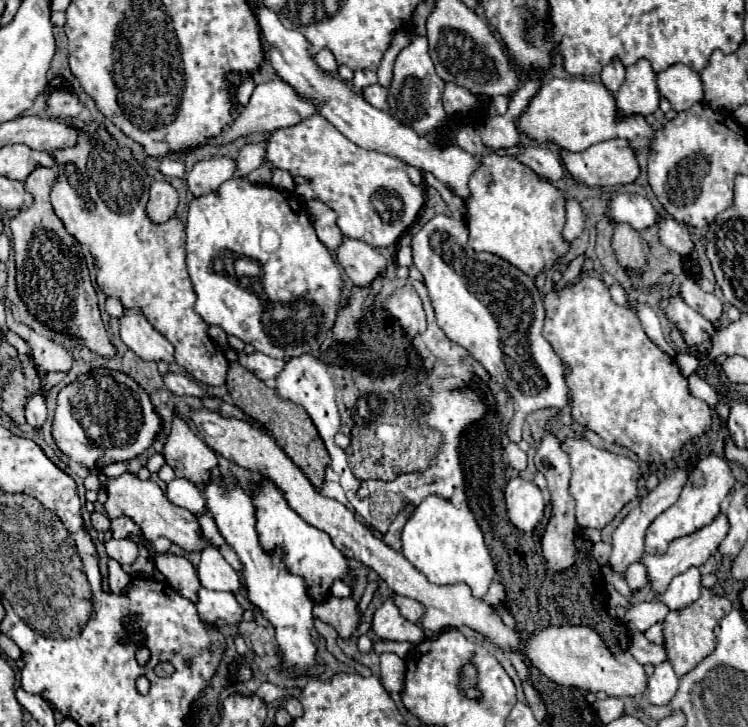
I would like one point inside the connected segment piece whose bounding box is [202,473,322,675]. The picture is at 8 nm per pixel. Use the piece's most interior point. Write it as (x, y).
(281, 596)

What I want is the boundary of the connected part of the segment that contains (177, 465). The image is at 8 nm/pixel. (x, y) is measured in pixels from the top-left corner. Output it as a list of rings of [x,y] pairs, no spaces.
[[[178,415],[172,417],[162,455],[166,463],[174,469],[176,477],[186,477],[198,485],[206,483],[210,471],[218,465],[216,453]]]

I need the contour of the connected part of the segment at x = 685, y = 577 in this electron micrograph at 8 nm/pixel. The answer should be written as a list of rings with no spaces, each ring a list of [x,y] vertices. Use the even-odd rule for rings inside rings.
[[[690,567],[688,571],[676,575],[666,593],[658,595],[656,601],[666,603],[670,609],[682,609],[696,601],[700,597],[700,571],[696,567]]]

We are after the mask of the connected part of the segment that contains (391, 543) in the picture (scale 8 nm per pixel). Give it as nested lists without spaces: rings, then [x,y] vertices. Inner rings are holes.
[[[406,505],[400,513],[398,513],[398,517],[394,519],[394,523],[390,525],[390,529],[384,533],[384,543],[388,545],[388,547],[392,547],[394,551],[400,551],[400,535],[402,535],[402,529],[404,529],[404,525],[406,525],[406,521],[410,519],[410,515],[412,515],[412,511],[414,511],[414,507],[412,505]]]

